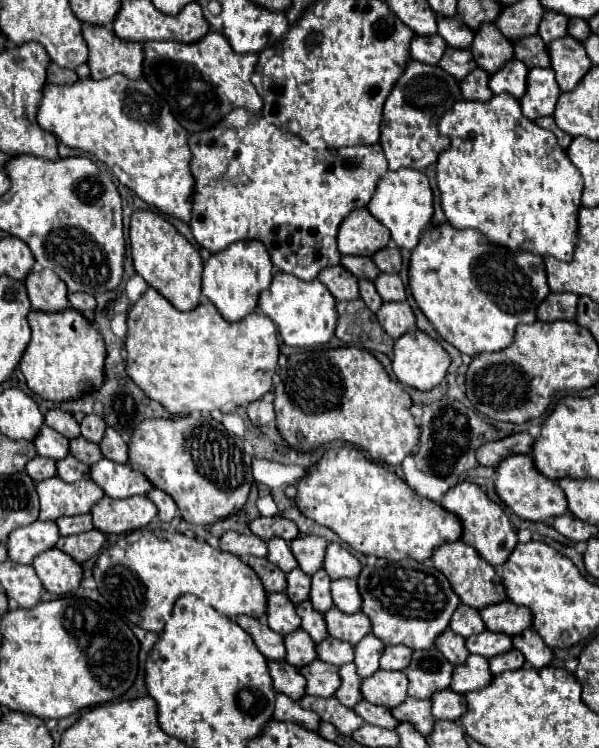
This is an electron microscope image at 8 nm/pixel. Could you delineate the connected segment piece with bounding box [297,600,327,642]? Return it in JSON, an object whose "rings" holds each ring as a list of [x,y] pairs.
{"rings":[[[309,600],[297,604],[297,614],[301,616],[301,630],[305,630],[315,642],[327,636],[327,626],[323,622],[323,616],[317,610],[313,610]]]}

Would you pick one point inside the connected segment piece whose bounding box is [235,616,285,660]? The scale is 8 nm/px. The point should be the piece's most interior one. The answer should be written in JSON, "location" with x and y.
{"location":[270,644]}

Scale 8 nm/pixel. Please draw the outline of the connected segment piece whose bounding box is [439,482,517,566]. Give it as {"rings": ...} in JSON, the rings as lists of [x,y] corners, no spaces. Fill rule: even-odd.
{"rings":[[[461,482],[455,484],[447,490],[447,494],[443,494],[443,498],[439,500],[439,504],[455,514],[463,526],[463,534],[461,540],[469,546],[473,546],[491,566],[501,566],[503,562],[507,562],[511,550],[517,544],[517,532],[511,526],[509,518],[505,516],[503,508],[499,504],[495,504],[493,500],[489,500],[489,496],[473,482]]]}

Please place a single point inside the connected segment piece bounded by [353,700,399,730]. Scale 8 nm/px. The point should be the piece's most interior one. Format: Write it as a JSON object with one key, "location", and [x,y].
{"location":[377,715]}

